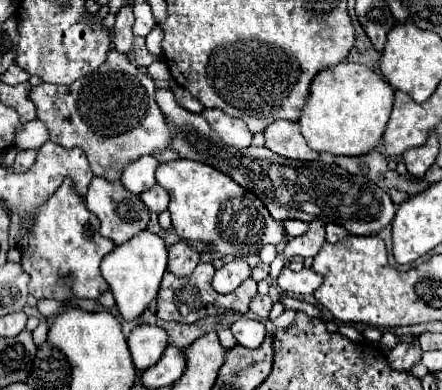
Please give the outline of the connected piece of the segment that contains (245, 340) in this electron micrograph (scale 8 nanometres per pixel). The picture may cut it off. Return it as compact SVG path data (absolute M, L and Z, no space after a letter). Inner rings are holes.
M250 317L238 319L236 323L230 325L230 329L232 329L232 335L236 337L238 345L248 347L248 349L258 347L264 341L264 335L266 335L264 323L258 321L258 319L250 319Z

